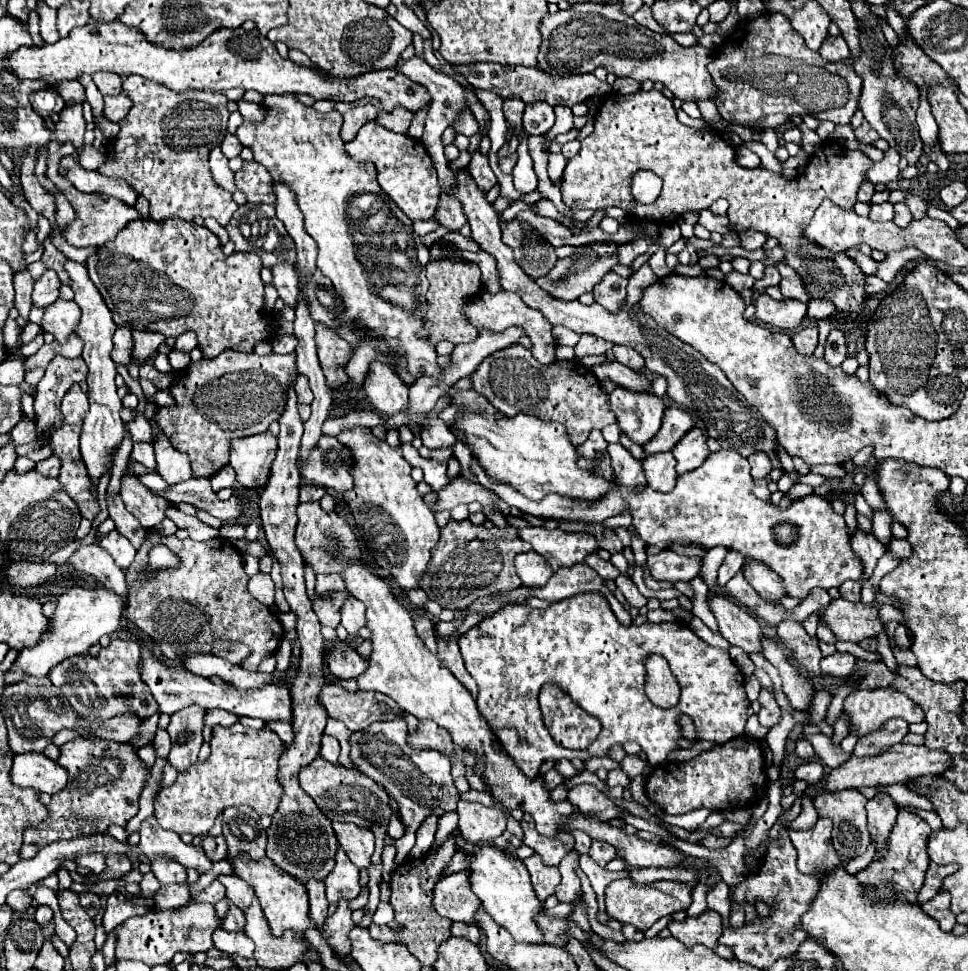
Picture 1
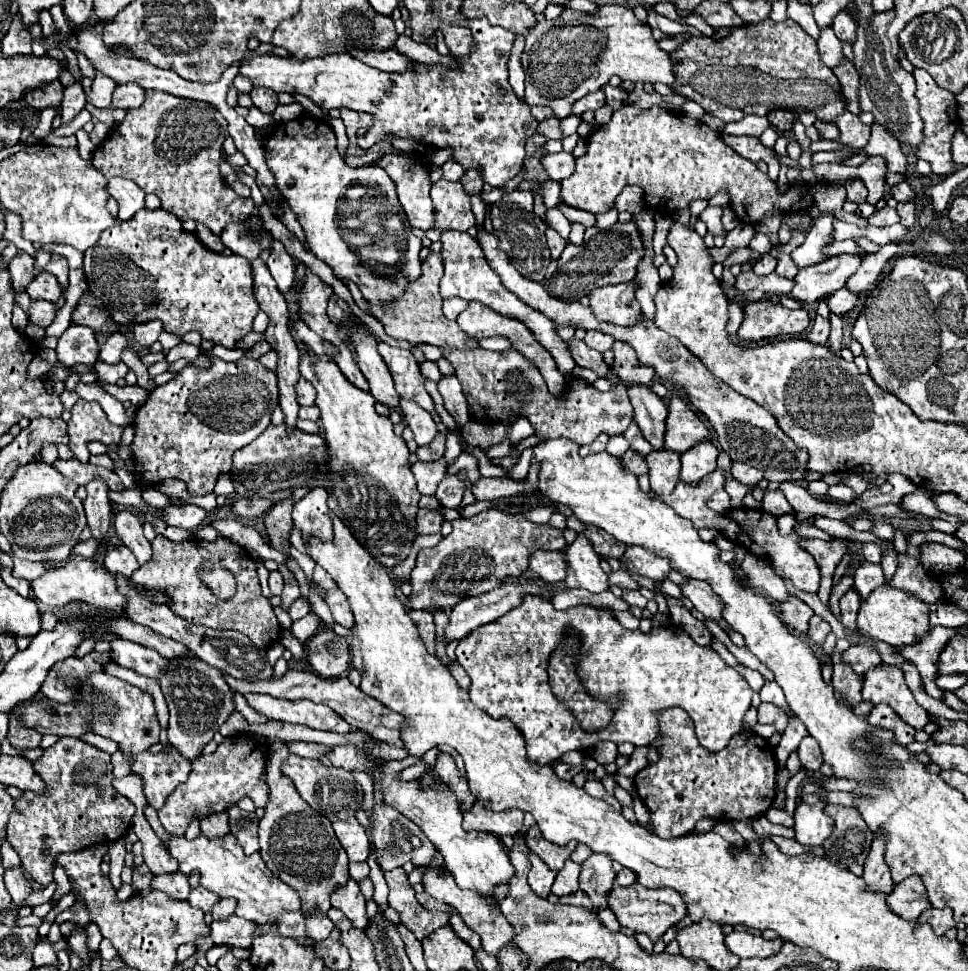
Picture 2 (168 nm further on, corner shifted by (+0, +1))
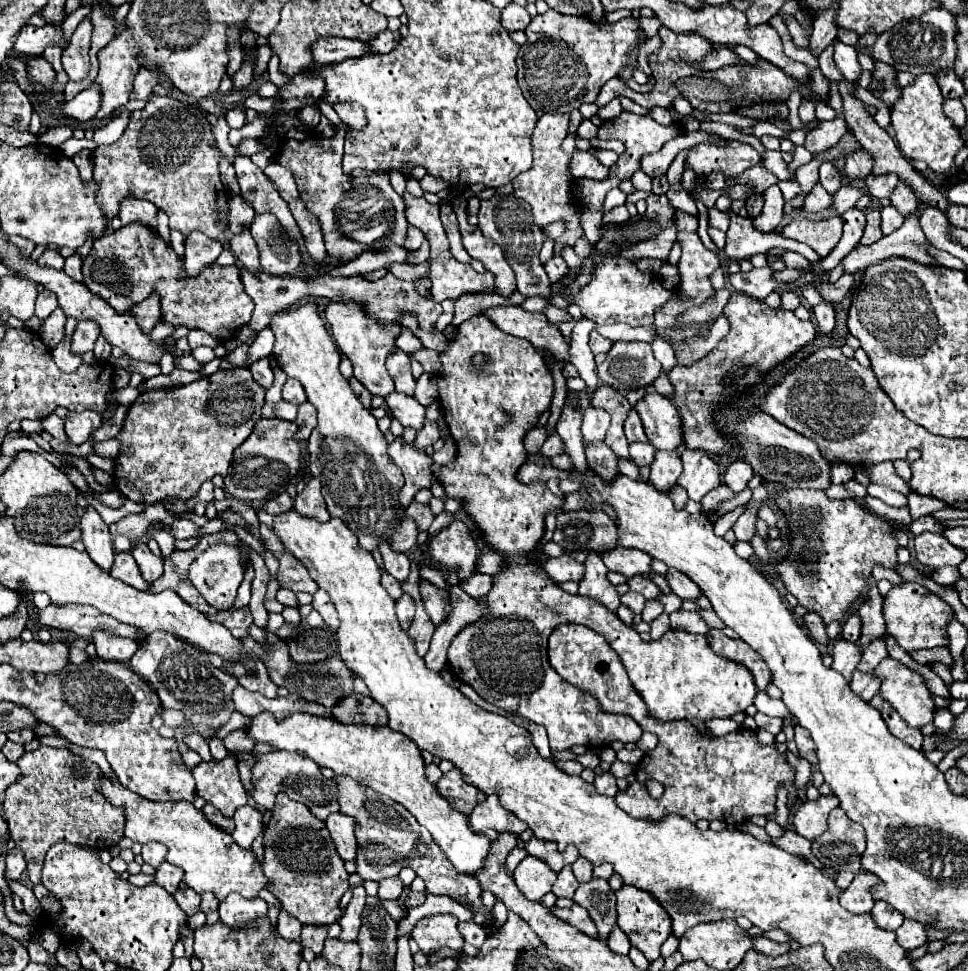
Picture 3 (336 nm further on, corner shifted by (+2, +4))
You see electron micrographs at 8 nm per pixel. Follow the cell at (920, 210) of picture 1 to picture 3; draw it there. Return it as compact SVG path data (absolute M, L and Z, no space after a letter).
M870 173L866 177L868 193L872 197L878 197L878 199L888 197L892 193L892 189L896 187L896 183L898 183L898 177L894 173L886 173L886 175L874 175L874 173Z

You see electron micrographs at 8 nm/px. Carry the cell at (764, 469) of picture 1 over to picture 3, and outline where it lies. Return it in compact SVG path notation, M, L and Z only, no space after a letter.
M734 461L726 467L724 475L722 475L722 483L728 485L734 493L740 493L746 489L746 483L752 477L752 467L746 461Z

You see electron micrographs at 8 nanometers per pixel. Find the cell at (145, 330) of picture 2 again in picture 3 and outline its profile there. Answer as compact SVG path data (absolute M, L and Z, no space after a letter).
M150 293L150 297L144 299L144 301L140 301L140 303L136 303L136 305L130 309L130 313L136 317L140 329L142 329L144 333L150 333L152 327L154 327L154 325L160 321L160 317L162 317L162 313L160 313L160 295L158 295L158 293Z

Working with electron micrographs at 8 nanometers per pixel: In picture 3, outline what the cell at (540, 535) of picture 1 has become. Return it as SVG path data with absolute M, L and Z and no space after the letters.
M588 555L586 561L586 577L580 581L580 595L584 597L592 597L596 601L600 601L604 607L608 607L610 611L618 611L620 607L620 595L616 591L616 587L608 581L608 569L602 563L602 559L598 555Z

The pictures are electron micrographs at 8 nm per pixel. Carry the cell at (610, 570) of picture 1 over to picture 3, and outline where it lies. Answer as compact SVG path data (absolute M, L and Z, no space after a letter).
M632 577L632 579L628 579L628 585L632 591L644 595L646 599L658 599L660 595L664 595L648 577Z

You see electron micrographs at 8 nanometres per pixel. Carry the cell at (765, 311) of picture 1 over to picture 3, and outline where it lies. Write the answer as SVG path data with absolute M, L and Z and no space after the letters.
M738 291L732 293L728 305L724 307L724 317L730 323L730 331L706 357L688 367L678 365L670 371L670 381L676 389L674 405L682 417L684 445L710 455L728 455L732 451L732 441L720 433L714 413L730 407L730 403L736 403L736 399L746 395L754 385L762 383L762 375L788 361L818 335L814 323L796 319L792 311L770 309L764 301Z

